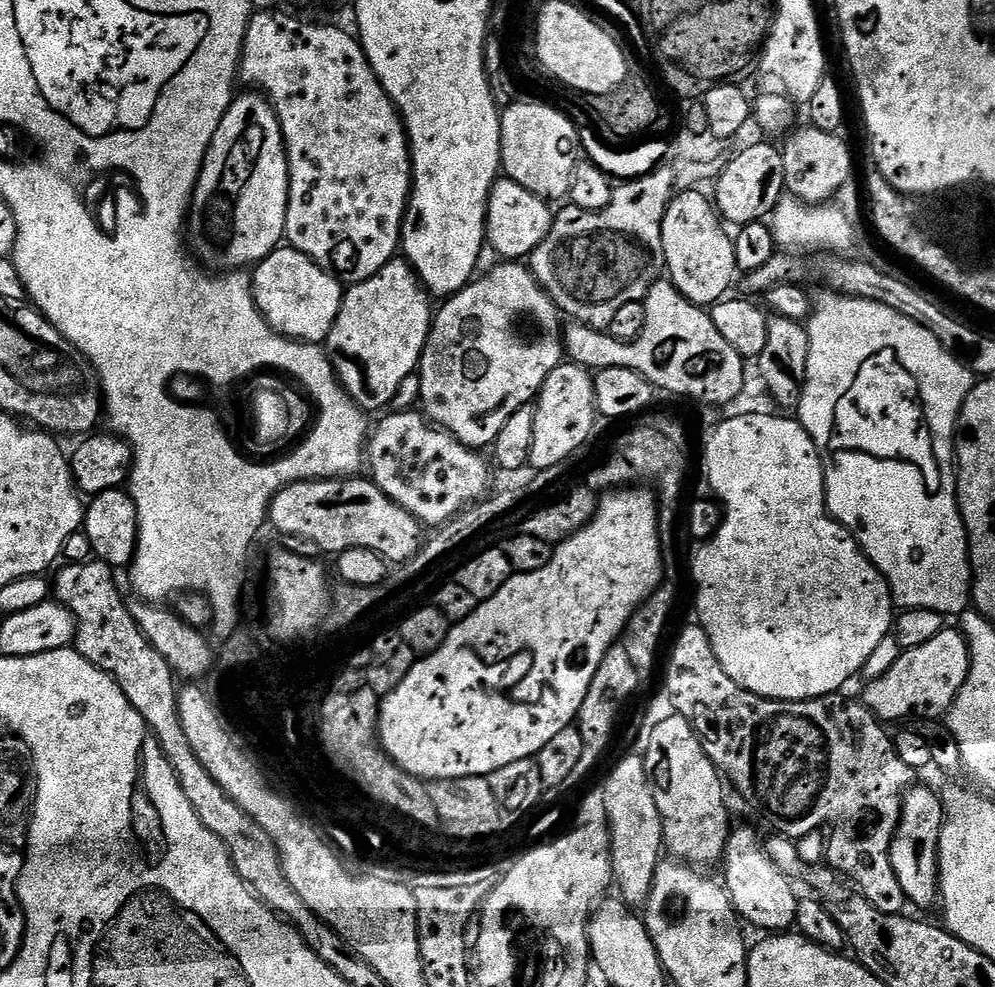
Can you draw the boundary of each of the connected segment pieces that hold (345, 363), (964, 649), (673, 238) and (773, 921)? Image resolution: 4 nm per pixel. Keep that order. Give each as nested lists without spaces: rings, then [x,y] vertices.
[[[393,258],[386,266],[382,266],[382,270],[378,270],[378,274],[366,278],[360,284],[351,285],[345,291],[338,318],[326,341],[326,351],[337,380],[348,391],[348,397],[365,413],[373,414],[384,407],[387,409],[404,379],[419,369],[420,355],[424,352],[428,332],[432,328],[434,304],[432,308],[431,302],[428,289],[420,283],[412,265],[404,258]]]
[[[946,626],[923,646],[903,649],[898,662],[894,662],[882,678],[867,681],[868,689],[862,695],[862,702],[881,722],[947,717],[966,682],[971,665],[972,655],[963,631],[956,629],[955,632],[952,626]]]
[[[698,188],[683,189],[673,195],[662,220],[662,246],[665,269],[672,284],[692,304],[708,308],[729,293],[738,273],[733,237],[726,234],[713,201],[700,191]]]
[[[731,829],[728,848],[722,861],[723,868],[722,883],[728,889],[728,895],[732,897],[737,913],[747,923],[749,920],[752,924],[761,924],[762,927],[768,928],[764,930],[772,934],[783,933],[795,925],[798,895],[796,896],[795,890],[792,889],[795,888],[793,881],[784,876],[778,866],[774,866],[774,862],[768,857],[765,841],[762,836],[760,840],[754,829]]]

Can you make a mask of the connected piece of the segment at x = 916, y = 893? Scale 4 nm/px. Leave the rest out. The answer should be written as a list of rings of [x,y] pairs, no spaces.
[[[913,786],[903,795],[904,809],[890,846],[890,862],[908,904],[928,908],[940,900],[939,838],[944,826],[944,802],[939,791],[920,787]]]

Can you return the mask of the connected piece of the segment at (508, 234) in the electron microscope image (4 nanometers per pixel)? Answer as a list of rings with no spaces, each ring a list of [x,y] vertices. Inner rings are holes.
[[[507,178],[497,179],[492,187],[492,198],[488,201],[488,235],[486,244],[508,262],[520,262],[531,257],[532,251],[550,234],[554,212],[549,201],[535,196],[526,186]]]

